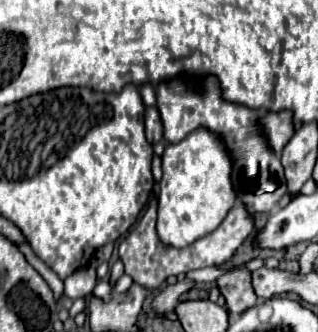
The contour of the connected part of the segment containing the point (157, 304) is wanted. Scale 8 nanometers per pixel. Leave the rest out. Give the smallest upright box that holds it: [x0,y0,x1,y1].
[151,278,195,314]

